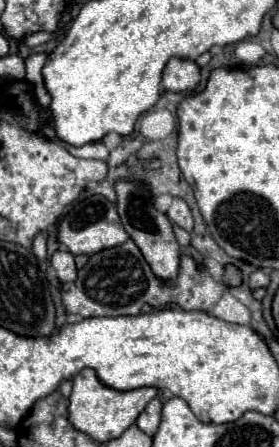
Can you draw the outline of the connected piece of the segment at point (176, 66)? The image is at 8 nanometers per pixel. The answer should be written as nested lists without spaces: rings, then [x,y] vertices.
[[[169,59],[165,71],[163,71],[163,87],[167,91],[173,93],[181,93],[181,91],[191,91],[199,85],[201,81],[201,73],[195,61],[187,61],[187,59]]]

